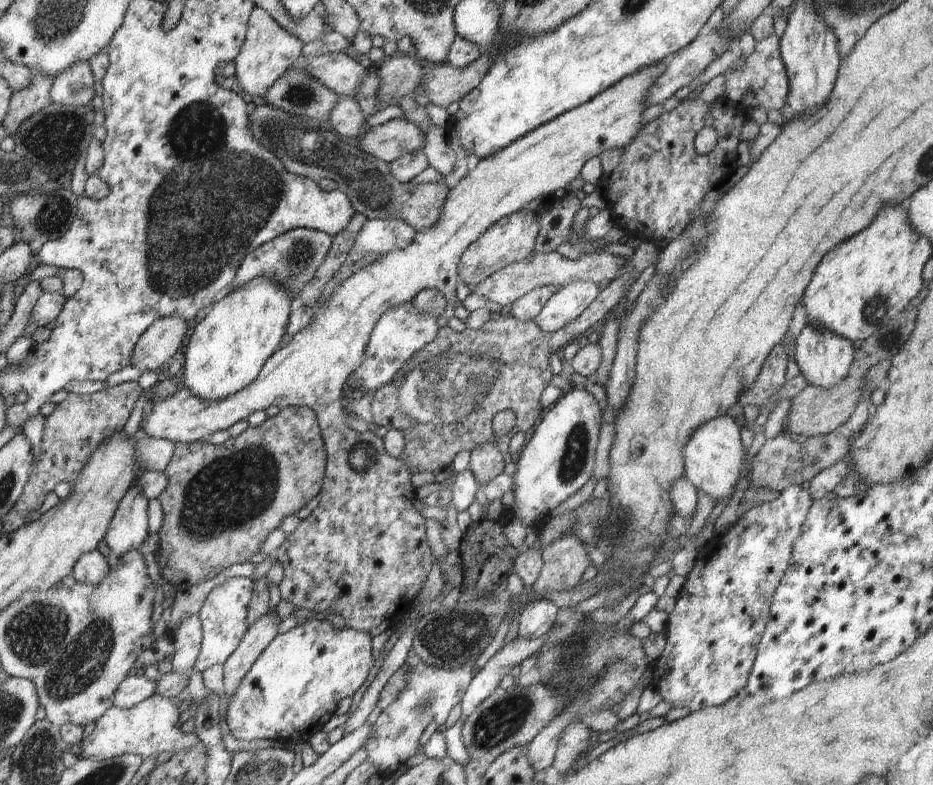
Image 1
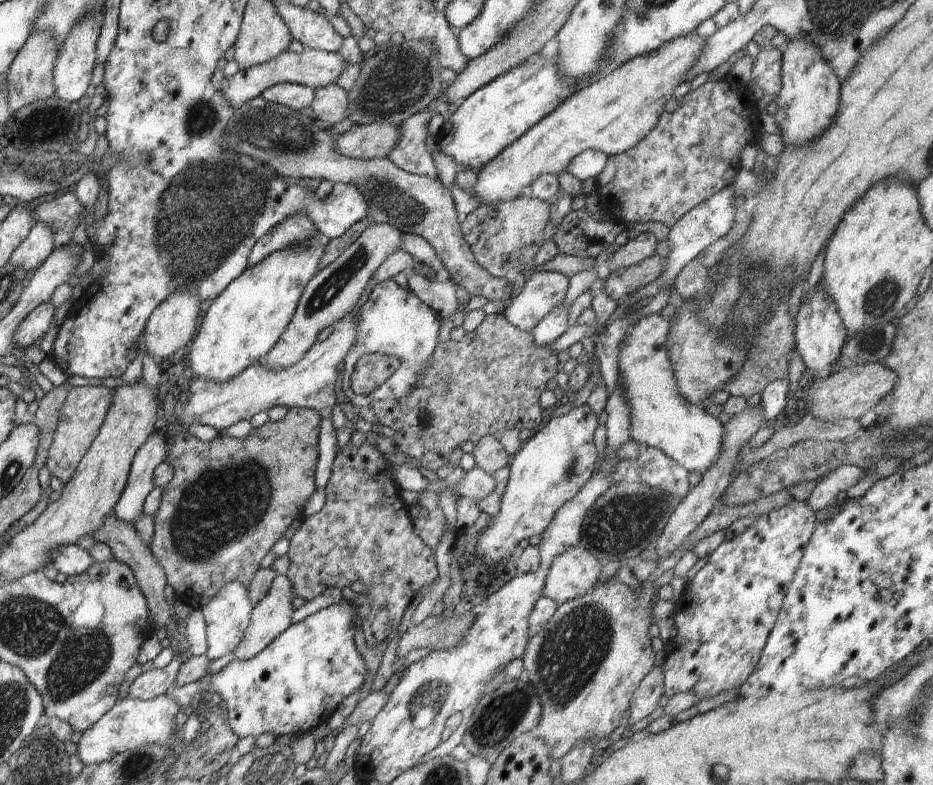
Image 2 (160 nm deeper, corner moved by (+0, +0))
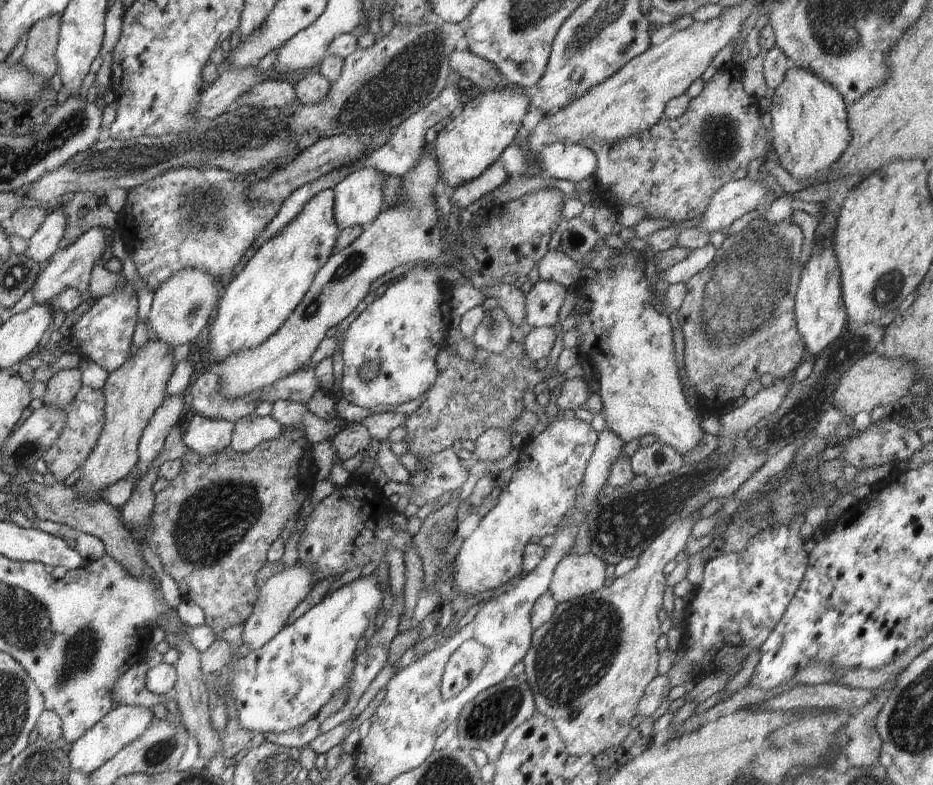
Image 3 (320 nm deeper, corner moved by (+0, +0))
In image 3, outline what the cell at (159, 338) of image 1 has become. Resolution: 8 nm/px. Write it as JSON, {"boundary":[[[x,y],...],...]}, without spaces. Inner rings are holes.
{"boundary":[[[186,267],[175,272],[153,293],[153,301],[147,317],[151,335],[163,340],[171,347],[192,342],[206,324],[212,321],[223,283],[216,280],[208,271]]]}

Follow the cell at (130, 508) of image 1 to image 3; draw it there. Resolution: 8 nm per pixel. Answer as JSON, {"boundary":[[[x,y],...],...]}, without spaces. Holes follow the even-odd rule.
{"boundary":[[[184,394],[167,395],[163,403],[155,410],[139,440],[139,474],[137,480],[150,468],[152,461],[163,449],[170,429],[176,423],[184,423],[184,414],[188,409],[184,403]]]}

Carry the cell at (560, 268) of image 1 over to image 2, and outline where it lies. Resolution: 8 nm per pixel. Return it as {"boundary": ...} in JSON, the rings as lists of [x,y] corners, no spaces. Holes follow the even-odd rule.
{"boundary":[[[634,233],[627,244],[622,245],[610,257],[610,271],[638,264],[656,254],[657,242],[652,233]]]}

